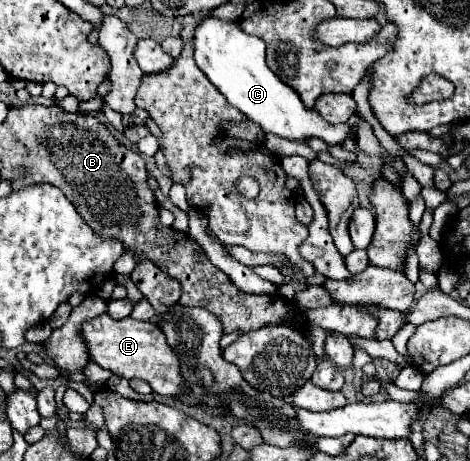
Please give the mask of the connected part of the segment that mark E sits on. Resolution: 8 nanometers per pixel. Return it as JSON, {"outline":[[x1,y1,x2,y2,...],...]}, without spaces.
{"outline":[[102,313,80,327,80,335,88,349,88,359,98,363,104,369,110,369,112,373,126,377,126,379,142,379,146,381,154,393,172,397,178,393,184,393,184,379,180,377,178,359,168,347,162,331,150,323,150,321,136,321,132,317,126,319,112,319,108,313]]}

